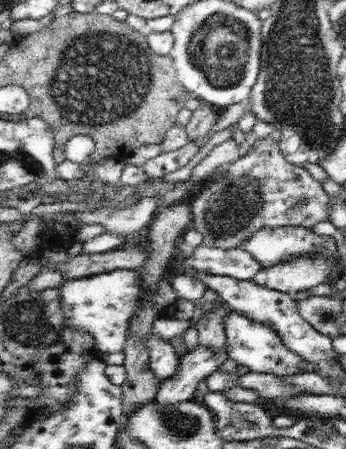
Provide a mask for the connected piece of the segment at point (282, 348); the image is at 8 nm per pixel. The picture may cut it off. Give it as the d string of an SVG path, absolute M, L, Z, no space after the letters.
M227 308L221 324L227 338L227 358L230 358L236 366L248 368L249 372L254 374L272 373L279 377L310 373L300 354L286 346L274 323L268 323L264 319L254 319L242 311Z

